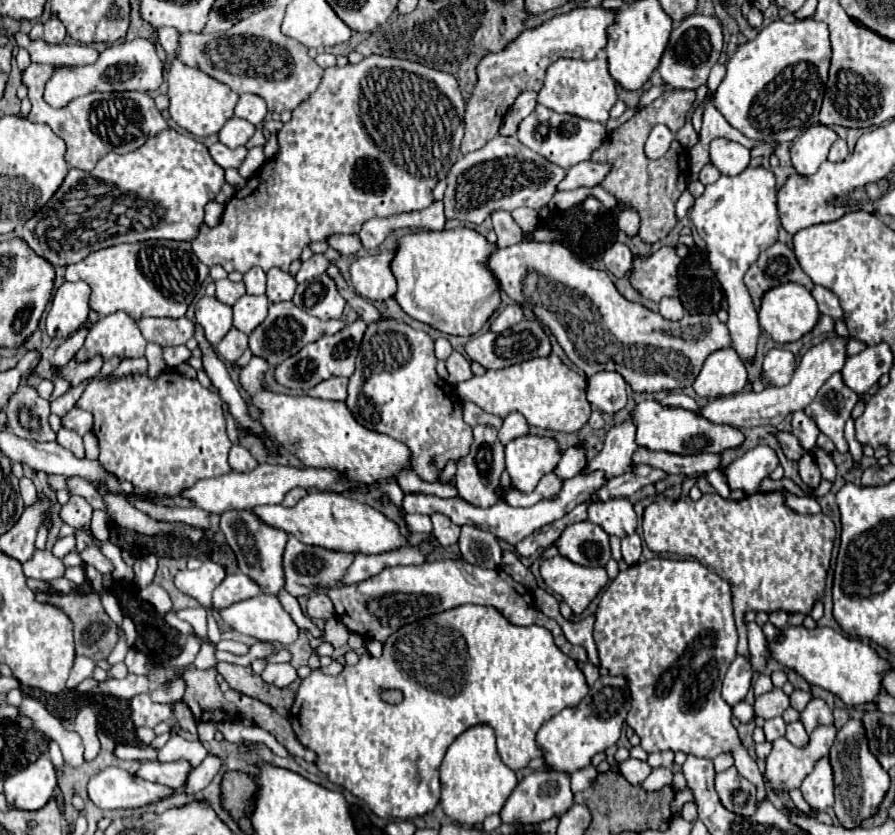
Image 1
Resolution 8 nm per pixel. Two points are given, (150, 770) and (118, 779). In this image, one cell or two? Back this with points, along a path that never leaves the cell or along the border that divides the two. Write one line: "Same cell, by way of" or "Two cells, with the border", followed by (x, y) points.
Two cells, with the border (135, 775), (137, 777), (140, 777), (141, 779), (144, 779), (145, 781), (163, 784), (164, 786), (169, 786), (172, 788), (185, 786)

